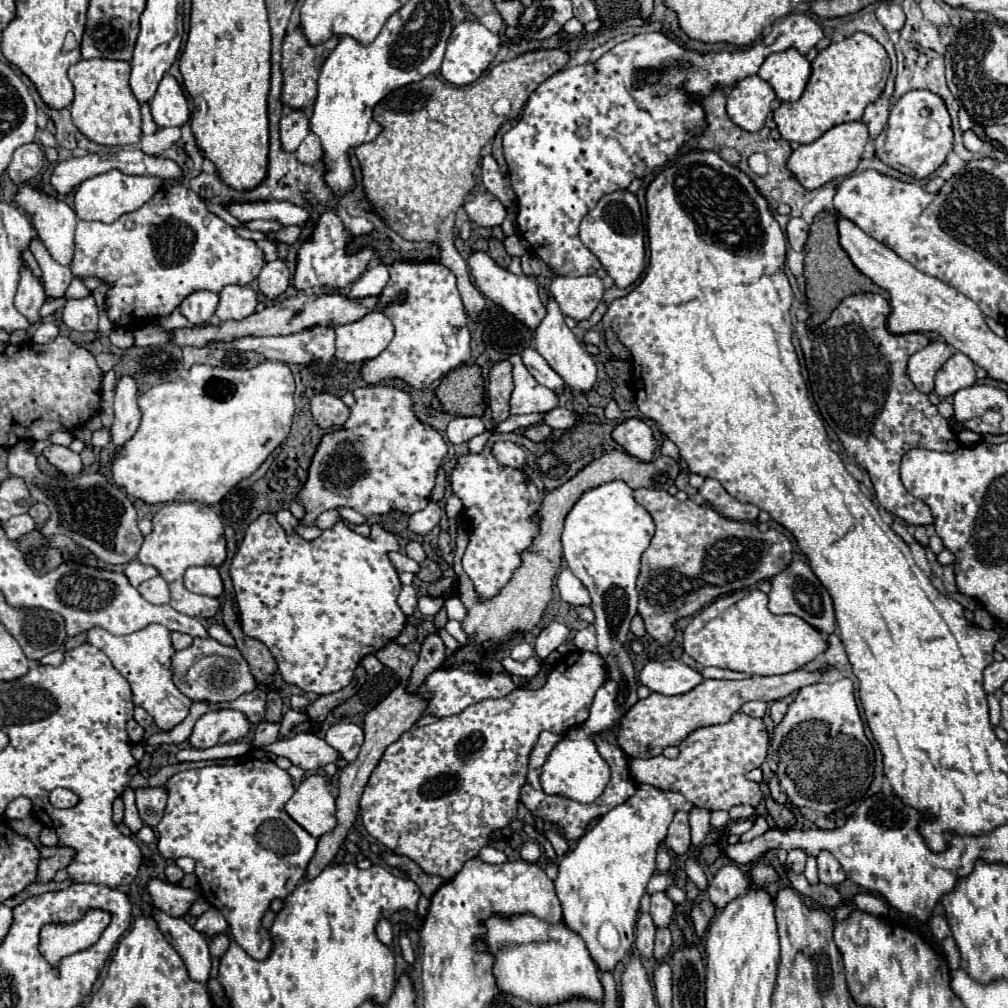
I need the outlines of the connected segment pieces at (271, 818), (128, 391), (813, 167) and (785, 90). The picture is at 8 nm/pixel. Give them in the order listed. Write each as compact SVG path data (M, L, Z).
M248 760L248 762L242 762L242 764L234 764L234 766L204 766L204 768L192 768L192 770L186 770L186 772L178 772L174 774L168 782L168 804L166 804L166 810L164 810L164 818L160 820L160 824L156 826L156 832L158 832L158 850L164 858L180 858L180 856L190 856L196 860L196 876L198 876L198 882L200 882L200 892L202 896L216 908L222 912L222 916L226 918L228 926L230 926L230 932L234 936L234 940L254 958L254 960L266 960L266 956L270 956L270 948L274 946L274 942L270 940L270 932L262 928L262 916L264 912L270 908L270 902L274 898L280 898L284 900L290 892L294 892L294 888L298 886L298 882L306 876L306 868L308 868L308 862L312 860L314 856L314 850L316 850L316 838L312 838L304 828L300 828L286 812L284 812L284 804L290 800L290 796L294 794L294 788L292 788L292 780L288 776L286 770L280 770L274 762L260 762L260 760Z
M122 376L116 386L114 424L110 428L112 444L116 446L118 452L124 448L126 440L130 440L130 436L134 436L134 432L138 430L140 410L136 404L136 398L138 398L136 382L130 376Z
M862 120L838 124L838 126L830 128L824 136L814 140L812 144L798 146L788 160L788 168L806 190L820 188L826 182L832 182L832 180L852 174L862 158L862 152L864 152L864 146L868 144L868 140L870 140L870 134Z
M788 48L784 52L770 54L758 70L758 76L766 80L778 100L798 100L810 78L810 62L796 48Z

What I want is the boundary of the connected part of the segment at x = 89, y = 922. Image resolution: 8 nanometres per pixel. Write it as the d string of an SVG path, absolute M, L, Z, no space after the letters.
M86 910L74 924L46 924L40 932L38 950L48 964L58 966L62 958L94 946L110 920L112 914L106 910Z

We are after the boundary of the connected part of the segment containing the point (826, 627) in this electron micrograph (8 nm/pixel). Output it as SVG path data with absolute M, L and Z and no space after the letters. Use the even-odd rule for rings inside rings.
M792 562L786 570L782 570L778 576L774 576L768 598L770 598L768 610L774 614L794 614L794 616L806 620L812 628L816 628L822 634L832 634L836 628L832 598L806 562Z

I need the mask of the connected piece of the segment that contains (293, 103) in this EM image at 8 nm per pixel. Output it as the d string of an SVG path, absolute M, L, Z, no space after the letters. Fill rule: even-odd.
M298 26L294 32L286 34L284 44L282 44L282 72L284 72L284 86L282 86L282 102L290 106L292 110L304 110L312 112L314 100L316 100L316 80L318 72L326 60L326 56L336 48L338 38L332 36L330 40L322 42L316 46L316 50L308 44L302 28Z

